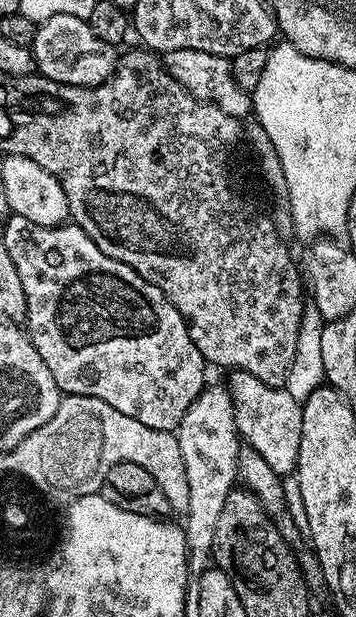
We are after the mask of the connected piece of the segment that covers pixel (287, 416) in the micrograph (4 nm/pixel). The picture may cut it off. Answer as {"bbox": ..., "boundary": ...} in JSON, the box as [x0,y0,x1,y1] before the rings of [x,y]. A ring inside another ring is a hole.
{"bbox":[231,372,302,475],"boundary":[[[246,372],[239,374],[236,386],[231,386],[232,406],[236,411],[236,428],[239,436],[274,471],[281,475],[293,472],[298,459],[298,447],[302,443],[302,405],[288,393],[287,388],[267,385],[254,375]]]}

